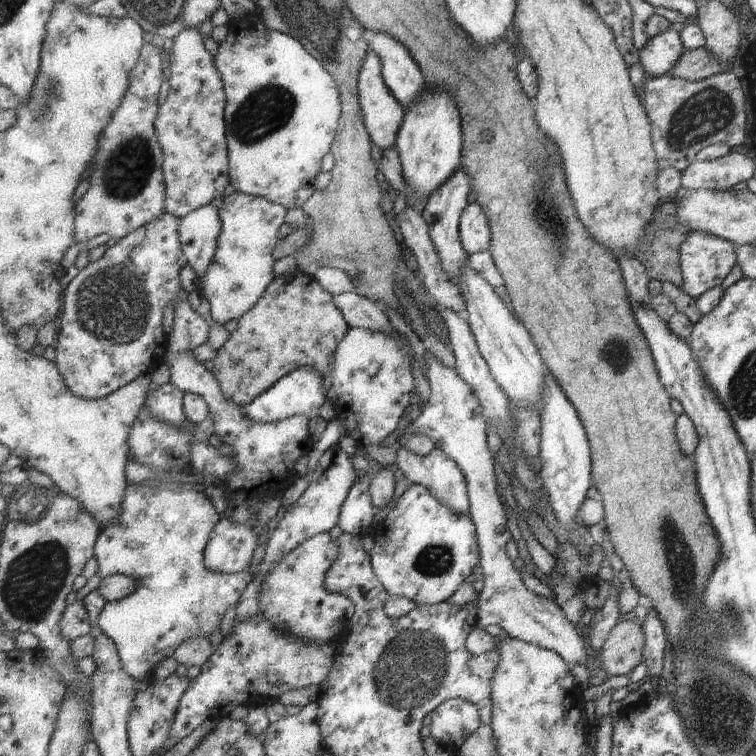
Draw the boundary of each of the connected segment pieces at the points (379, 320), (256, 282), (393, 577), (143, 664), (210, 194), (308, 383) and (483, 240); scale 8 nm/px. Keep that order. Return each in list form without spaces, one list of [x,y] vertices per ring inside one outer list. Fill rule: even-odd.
[[[349,292],[335,296],[335,304],[348,321],[350,328],[359,327],[397,336],[397,330],[392,326],[385,312],[379,309],[374,301],[360,296],[356,292]]]
[[[234,191],[224,198],[223,206],[218,209],[221,220],[221,236],[217,244],[215,258],[203,278],[199,278],[197,290],[203,294],[212,312],[212,318],[219,324],[239,321],[253,306],[261,300],[261,296],[268,291],[269,286],[275,280],[275,255],[279,244],[279,228],[286,223],[285,218],[289,214],[288,209],[275,205],[265,198]]]
[[[412,483],[403,495],[405,496],[399,500],[397,508],[383,522],[383,526],[401,526],[401,528],[383,530],[377,536],[375,548],[371,552],[373,569],[390,596],[410,599],[416,606],[445,603],[445,600],[449,600],[459,590],[461,584],[473,574],[475,566],[481,563],[476,524],[473,524],[471,516],[459,516],[454,513],[424,485]]]
[[[129,482],[125,490],[121,518],[113,526],[103,528],[100,533],[95,548],[97,575],[101,579],[117,574],[133,576],[137,580],[137,590],[126,598],[107,602],[97,618],[96,626],[113,640],[125,670],[131,674],[138,687],[148,687],[154,680],[157,664],[174,657],[175,650],[185,640],[194,637],[209,638],[214,632],[219,632],[225,612],[240,603],[249,584],[254,580],[247,572],[235,576],[214,572],[205,565],[209,540],[221,520],[221,514],[215,510],[213,502],[202,492],[187,488],[181,488],[181,491],[165,490],[163,485],[160,488],[151,488],[142,482]]]
[[[199,28],[183,30],[173,43],[168,56],[171,72],[169,90],[165,102],[159,106],[156,119],[157,137],[161,149],[164,150],[164,180],[168,189],[165,211],[177,218],[185,218],[199,208],[212,205],[215,198],[222,198],[231,180],[227,140],[228,124],[225,120],[228,96],[223,78],[213,62],[213,55],[205,48],[198,30]]]
[[[301,368],[281,378],[277,384],[261,394],[253,402],[243,406],[243,414],[253,422],[273,423],[293,416],[309,416],[311,419],[319,415],[319,408],[327,402],[327,390],[323,386],[323,376],[315,368]]]
[[[477,203],[465,208],[460,221],[461,241],[469,255],[489,251],[492,244],[492,232],[484,210]]]

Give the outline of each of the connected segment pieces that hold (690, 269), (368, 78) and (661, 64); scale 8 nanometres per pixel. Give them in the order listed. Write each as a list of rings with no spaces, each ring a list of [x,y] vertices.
[[[688,232],[688,236],[681,242],[679,249],[681,292],[694,300],[703,292],[720,286],[736,264],[734,244],[709,236],[709,234],[703,234],[703,232]]]
[[[372,47],[369,48],[361,70],[359,70],[359,100],[364,116],[365,126],[368,128],[372,142],[381,150],[393,148],[397,145],[397,136],[399,135],[404,117],[406,116],[403,106],[397,102],[388,85],[384,80],[383,60],[381,56]]]
[[[673,24],[663,32],[647,39],[643,48],[638,50],[638,58],[644,74],[662,76],[675,66],[683,46],[676,26]]]

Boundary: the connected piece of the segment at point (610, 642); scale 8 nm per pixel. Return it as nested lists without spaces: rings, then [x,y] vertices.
[[[620,618],[599,651],[603,673],[620,676],[633,672],[633,668],[641,662],[643,636],[637,621]]]

